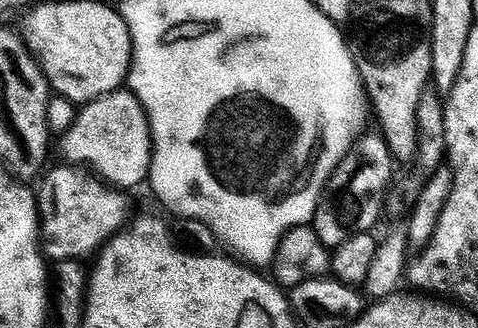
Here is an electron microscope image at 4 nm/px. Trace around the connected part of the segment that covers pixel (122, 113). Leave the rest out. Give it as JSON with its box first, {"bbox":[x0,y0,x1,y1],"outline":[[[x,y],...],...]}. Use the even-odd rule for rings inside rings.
{"bbox":[60,89,154,191],"outline":[[[119,89],[95,103],[85,104],[70,132],[61,136],[60,143],[67,164],[85,165],[115,188],[128,191],[149,178],[150,162],[154,156],[150,121],[142,102],[129,89]]]}

